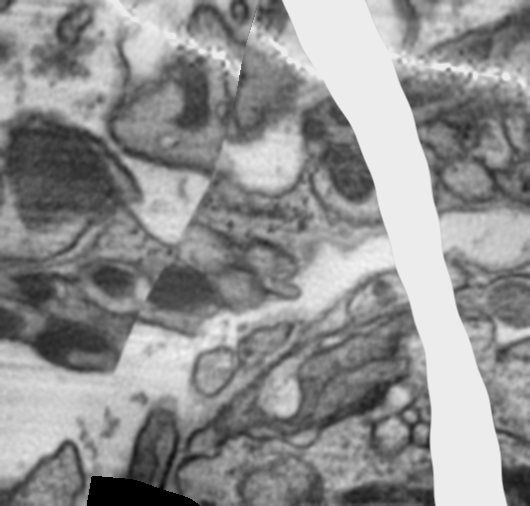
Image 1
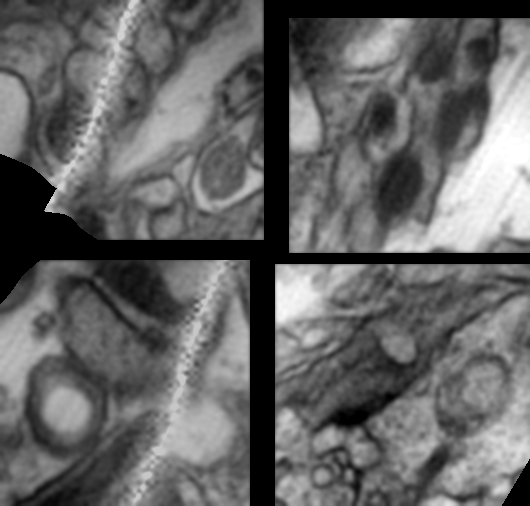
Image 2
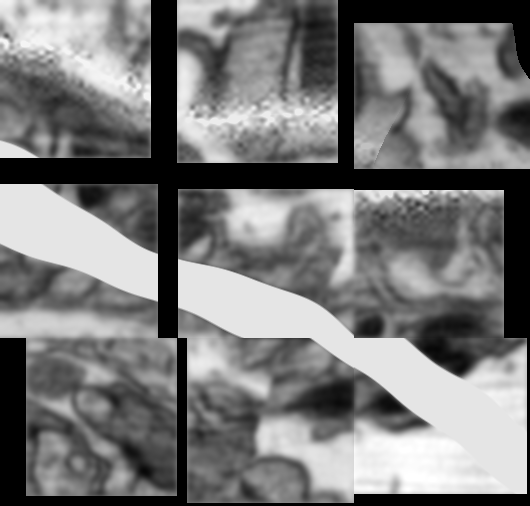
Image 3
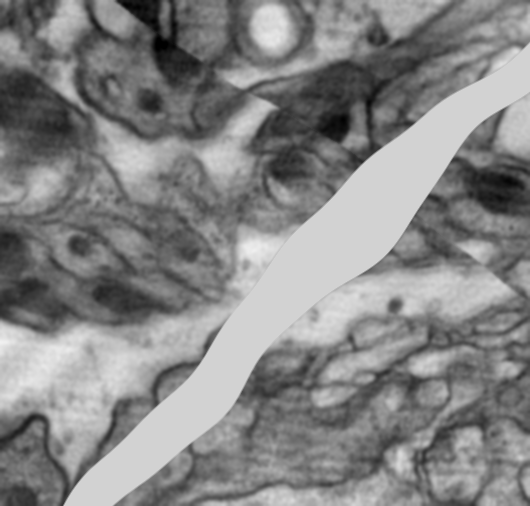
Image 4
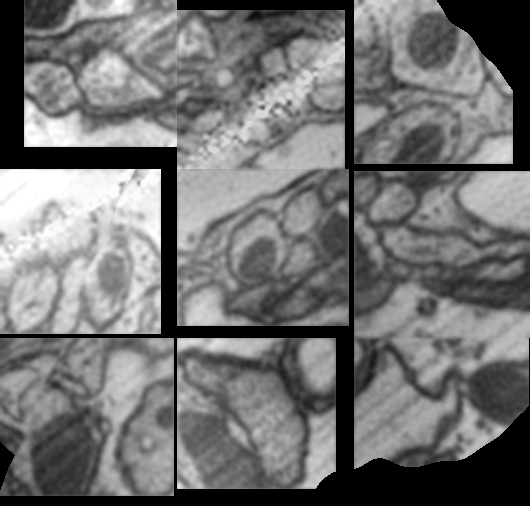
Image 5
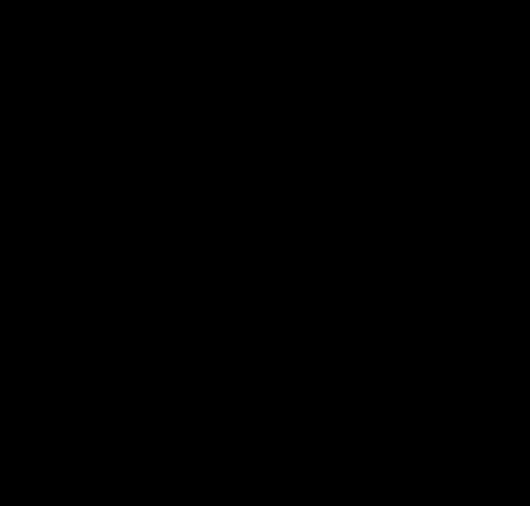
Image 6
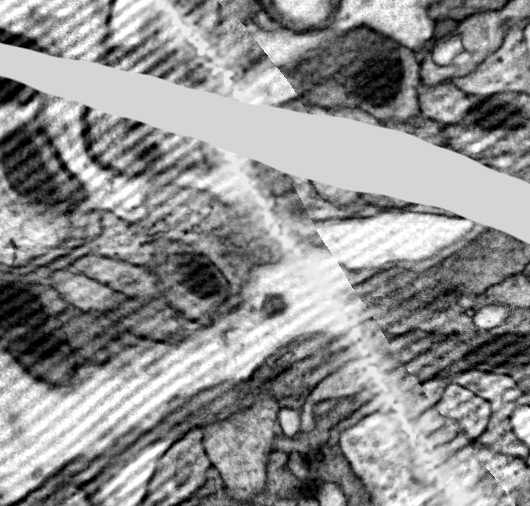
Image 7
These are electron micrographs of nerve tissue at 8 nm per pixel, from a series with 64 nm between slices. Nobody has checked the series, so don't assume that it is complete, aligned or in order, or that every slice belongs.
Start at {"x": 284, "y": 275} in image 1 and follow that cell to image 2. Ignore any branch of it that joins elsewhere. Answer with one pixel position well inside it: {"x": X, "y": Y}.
{"x": 331, "y": 245}

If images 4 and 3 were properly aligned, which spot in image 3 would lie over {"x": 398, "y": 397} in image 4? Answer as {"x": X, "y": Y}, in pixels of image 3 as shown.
{"x": 125, "y": 407}

